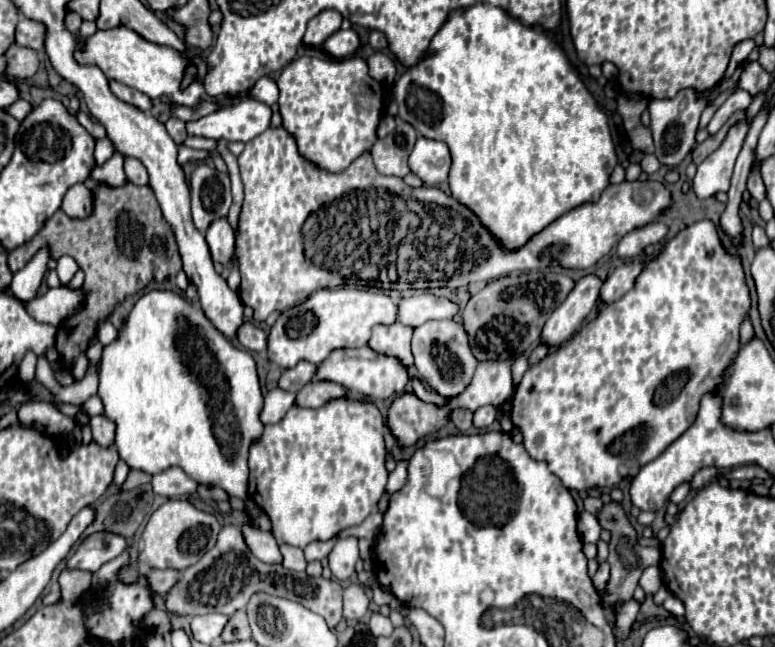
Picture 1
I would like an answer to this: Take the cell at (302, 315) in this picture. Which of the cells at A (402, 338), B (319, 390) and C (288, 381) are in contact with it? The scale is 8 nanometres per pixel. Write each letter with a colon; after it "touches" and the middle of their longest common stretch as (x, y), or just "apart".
A: touches (376, 325)
B: apart
C: touches (298, 363)

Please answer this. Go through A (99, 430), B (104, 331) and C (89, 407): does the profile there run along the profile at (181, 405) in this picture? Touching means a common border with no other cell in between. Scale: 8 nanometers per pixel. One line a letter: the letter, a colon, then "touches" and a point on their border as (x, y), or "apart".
A: touches (114, 426)
B: touches (113, 340)
C: touches (101, 403)

